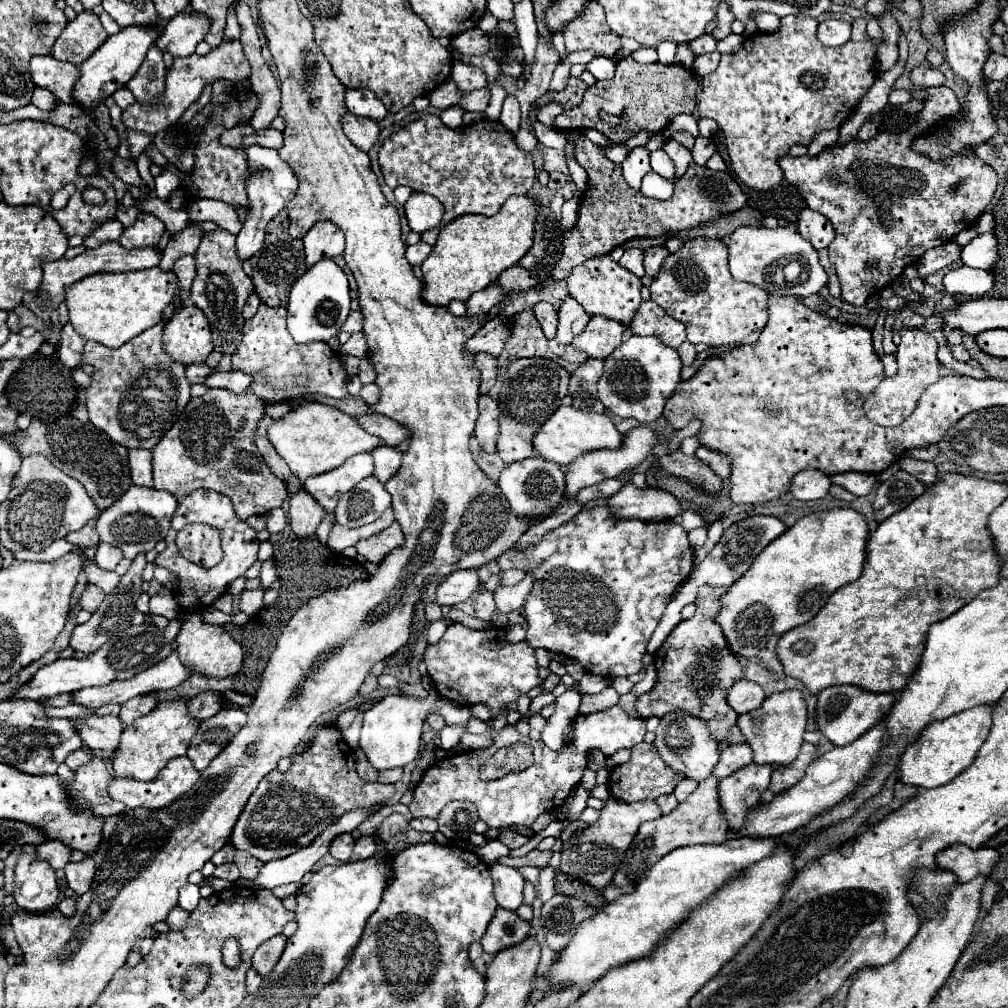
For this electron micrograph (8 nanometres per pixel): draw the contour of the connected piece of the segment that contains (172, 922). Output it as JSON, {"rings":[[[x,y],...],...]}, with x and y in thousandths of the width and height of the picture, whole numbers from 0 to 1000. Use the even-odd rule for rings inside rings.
{"rings":[[[173,900],[171,906],[167,908],[165,916],[169,918],[171,924],[181,924],[187,918],[187,910],[188,910],[188,906],[185,906],[181,900]]]}

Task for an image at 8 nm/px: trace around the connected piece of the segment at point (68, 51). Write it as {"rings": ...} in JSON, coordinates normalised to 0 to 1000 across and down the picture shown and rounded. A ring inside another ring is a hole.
{"rings":[[[81,11],[73,21],[67,21],[63,31],[54,43],[52,55],[71,64],[81,64],[103,41],[107,33],[99,25],[93,11]]]}

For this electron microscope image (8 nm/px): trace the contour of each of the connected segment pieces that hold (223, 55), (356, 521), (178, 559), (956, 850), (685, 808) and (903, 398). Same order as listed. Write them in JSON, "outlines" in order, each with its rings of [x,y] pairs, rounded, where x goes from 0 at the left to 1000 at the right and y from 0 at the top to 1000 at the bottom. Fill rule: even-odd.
{"outlines":[[[[230,9],[226,11],[226,21],[224,21],[224,29],[222,29],[222,41],[214,47],[208,49],[206,55],[198,57],[198,55],[187,55],[187,57],[175,57],[171,68],[165,74],[165,90],[163,90],[163,102],[159,102],[159,106],[143,106],[143,102],[133,102],[129,104],[123,112],[121,112],[121,120],[127,128],[131,130],[139,130],[139,132],[147,132],[153,134],[157,130],[163,130],[165,126],[177,122],[177,118],[181,116],[183,108],[187,108],[188,102],[192,102],[204,84],[210,84],[212,80],[218,78],[226,78],[232,82],[238,82],[242,78],[248,76],[248,63],[240,51],[240,43],[238,43],[238,27],[234,23],[234,17],[230,15]]],[[[363,473],[349,487],[341,489],[333,503],[333,519],[353,525],[357,521],[371,519],[387,503],[387,491],[381,481]]],[[[194,485],[188,491],[185,491],[179,499],[177,505],[171,513],[171,523],[165,531],[165,545],[155,553],[155,561],[167,564],[169,568],[173,568],[177,572],[177,582],[175,582],[175,596],[179,600],[181,606],[200,606],[206,604],[216,592],[220,592],[224,588],[224,584],[228,582],[228,578],[236,572],[242,572],[242,568],[248,564],[248,561],[256,555],[256,535],[254,535],[254,527],[240,515],[236,515],[236,511],[232,509],[232,503],[228,499],[228,495],[220,489],[208,487],[208,485]],[[190,519],[204,519],[212,525],[218,527],[220,533],[220,545],[222,545],[222,555],[208,564],[202,564],[198,561],[188,559],[187,555],[183,555],[177,547],[175,541],[175,531],[181,523],[190,521]]],[[[940,840],[929,850],[931,860],[944,864],[950,870],[950,876],[960,876],[968,870],[982,870],[990,854],[992,846],[980,840],[974,840],[972,844],[964,844],[962,840]]],[[[704,769],[702,775],[694,777],[690,781],[690,785],[679,795],[675,797],[665,809],[657,809],[649,814],[643,814],[643,816],[637,816],[627,838],[623,840],[611,868],[609,868],[609,874],[607,878],[611,880],[617,880],[621,876],[625,878],[633,878],[635,872],[647,862],[647,858],[663,848],[665,844],[673,842],[673,840],[681,840],[681,838],[690,838],[690,836],[702,836],[702,838],[712,838],[712,836],[718,836],[720,832],[724,832],[724,824],[722,824],[722,818],[720,818],[720,813],[714,809],[714,803],[712,803],[712,795],[710,795],[710,781],[712,781],[712,775],[710,771]]],[[[915,326],[895,328],[895,336],[889,348],[891,370],[885,374],[877,374],[873,382],[857,398],[857,410],[863,418],[877,424],[889,424],[909,406],[913,392],[919,388],[919,384],[933,376],[933,358],[929,356],[929,348],[931,340],[923,330]]]]}

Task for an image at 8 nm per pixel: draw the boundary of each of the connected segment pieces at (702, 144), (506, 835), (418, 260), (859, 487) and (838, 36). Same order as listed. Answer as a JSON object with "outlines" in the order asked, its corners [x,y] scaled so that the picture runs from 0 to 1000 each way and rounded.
{"outlines":[[[[690,136],[690,144],[687,146],[687,156],[690,164],[700,164],[700,160],[710,152],[710,146],[706,144],[704,138]]],[[[498,822],[498,826],[494,828],[494,832],[504,840],[504,842],[514,842],[518,838],[522,838],[526,834],[526,830],[520,830],[512,824],[506,824],[506,822]]],[[[417,239],[417,241],[407,243],[407,245],[403,247],[403,257],[405,257],[405,261],[407,261],[409,265],[413,265],[413,263],[419,263],[419,259],[427,253],[427,249],[429,249],[429,245],[425,245],[425,243],[421,243],[421,241]]],[[[833,469],[833,471],[825,471],[823,475],[827,481],[833,481],[847,491],[861,491],[869,481],[869,473],[857,469]]],[[[831,17],[815,19],[812,25],[812,41],[817,47],[833,47],[843,39],[843,23]]]]}

